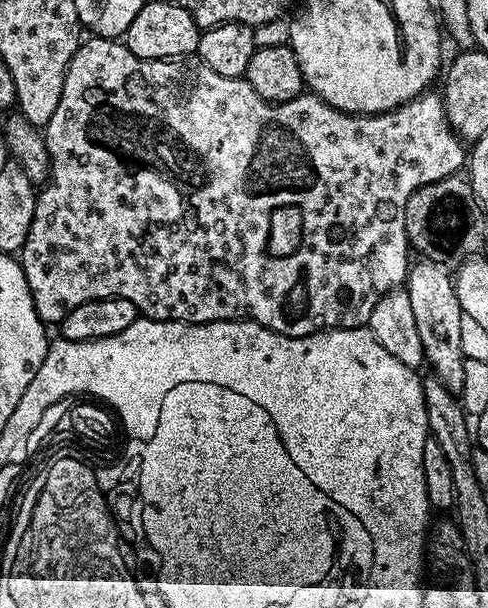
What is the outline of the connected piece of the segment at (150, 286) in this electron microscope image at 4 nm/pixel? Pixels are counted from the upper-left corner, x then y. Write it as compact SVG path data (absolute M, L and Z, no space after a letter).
M96 36L86 37L77 47L75 56L67 68L67 76L63 80L63 96L59 96L59 108L55 108L55 116L51 116L51 120L43 127L43 135L49 153L49 178L47 183L40 187L35 204L35 216L31 220L31 232L27 232L27 240L19 251L19 261L23 268L23 276L27 276L27 284L31 288L31 300L35 304L35 312L46 324L52 324L52 322L60 324L79 304L87 304L91 300L103 300L104 298L122 298L131 300L131 304L135 304L138 315L154 318L160 322L248 320L292 338L318 334L320 330L346 330L356 326L365 326L375 304L379 304L379 300L387 291L398 289L409 274L411 247L409 234L405 230L407 200L411 200L411 196L419 188L458 173L467 162L466 147L463 145L462 139L458 138L456 132L451 128L445 115L445 99L440 93L433 93L423 93L418 98L412 98L407 104L397 106L382 114L344 114L312 92L302 92L297 98L286 102L268 102L263 100L263 96L259 96L259 92L255 92L255 88L251 88L251 84L245 81L244 77L219 76L219 72L211 72L211 68L207 68L207 64L203 64L200 60L170 60L168 58L147 60L131 53L124 41Z

